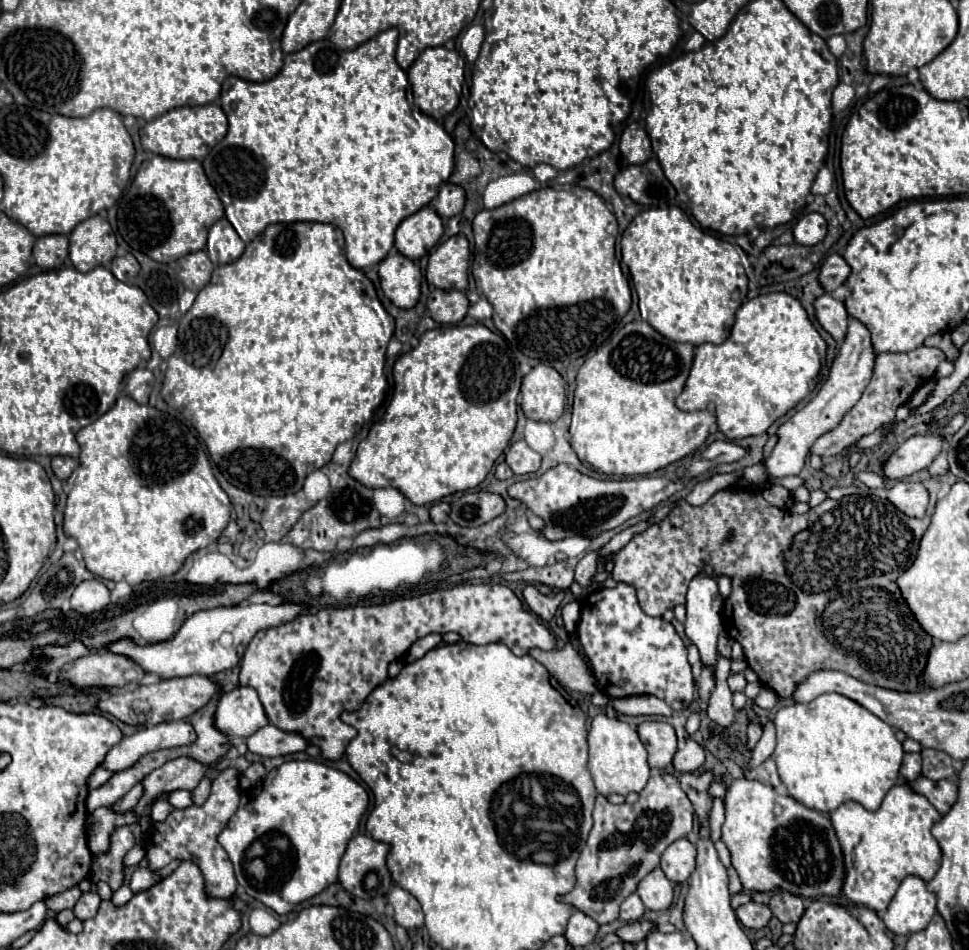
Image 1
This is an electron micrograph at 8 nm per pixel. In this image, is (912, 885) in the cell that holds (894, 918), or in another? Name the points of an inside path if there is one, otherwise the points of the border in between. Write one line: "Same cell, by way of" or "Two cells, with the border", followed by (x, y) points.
Same cell, by way of (903, 900)

